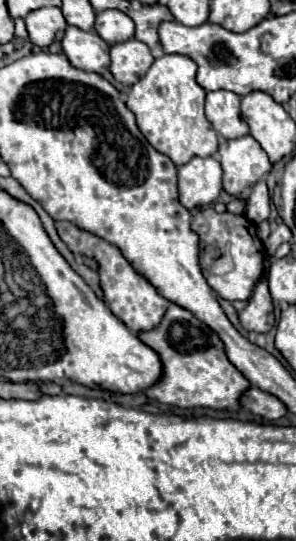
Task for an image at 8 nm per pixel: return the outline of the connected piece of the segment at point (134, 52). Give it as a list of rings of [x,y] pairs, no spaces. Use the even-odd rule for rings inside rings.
[[[128,39],[124,43],[112,45],[110,57],[112,57],[110,71],[114,79],[122,85],[134,85],[140,77],[146,75],[146,71],[154,63],[148,45],[136,39]]]

